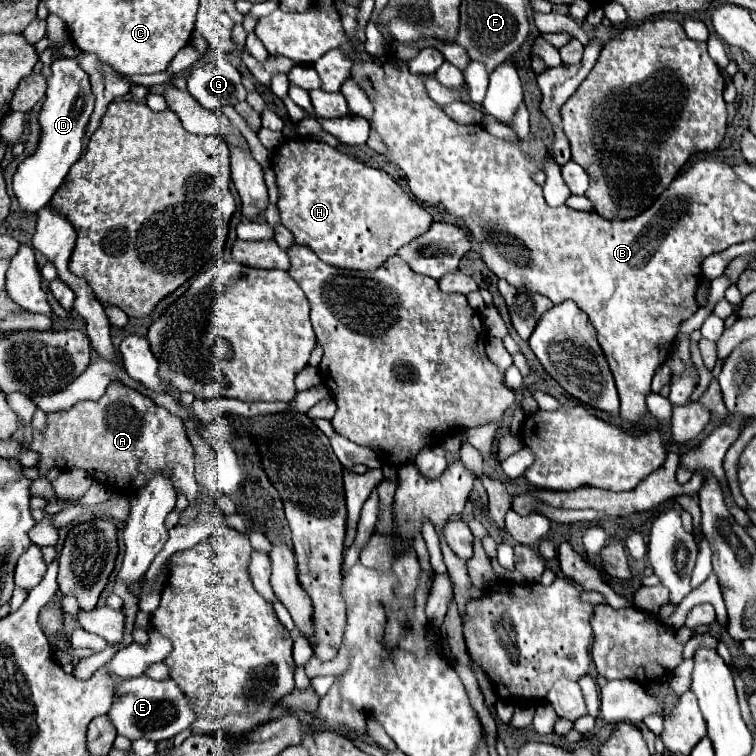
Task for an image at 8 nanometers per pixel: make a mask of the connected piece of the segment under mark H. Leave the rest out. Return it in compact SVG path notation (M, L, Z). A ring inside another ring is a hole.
M292 138L274 154L272 162L280 194L278 208L282 224L294 234L298 244L308 246L330 266L346 270L378 268L388 256L396 254L398 248L424 234L432 222L432 216L424 210L424 206L410 200L410 196L384 170L370 168L324 142Z

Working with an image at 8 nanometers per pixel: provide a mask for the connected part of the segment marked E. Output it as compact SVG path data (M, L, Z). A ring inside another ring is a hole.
M136 676L134 680L120 682L118 696L106 716L110 718L118 736L126 736L132 742L138 738L160 742L170 740L178 732L190 728L192 708L188 708L188 700L184 700L184 694L174 680L152 680L148 676Z

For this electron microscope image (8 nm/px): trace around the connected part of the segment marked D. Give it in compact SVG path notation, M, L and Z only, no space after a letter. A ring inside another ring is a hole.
M74 58L54 60L52 78L48 80L48 90L46 90L46 100L38 114L40 138L38 138L36 152L18 164L16 174L12 178L12 188L18 198L20 210L24 210L26 214L38 212L42 206L50 202L58 186L64 182L70 166L82 154L82 140L86 136L92 110L94 110L94 96L90 90L88 74L76 64Z

